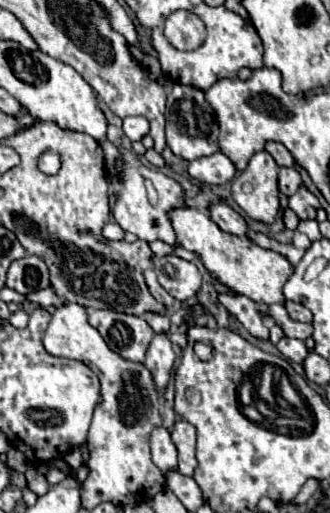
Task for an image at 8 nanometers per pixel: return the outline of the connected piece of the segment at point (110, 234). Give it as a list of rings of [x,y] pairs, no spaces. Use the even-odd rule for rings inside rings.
[[[107,223],[103,227],[103,237],[109,241],[119,241],[119,239],[123,239],[123,235],[125,235],[125,231],[117,223]]]

